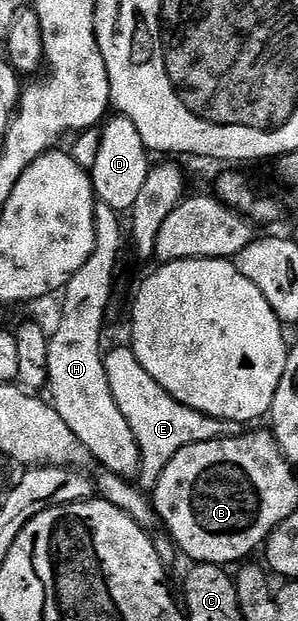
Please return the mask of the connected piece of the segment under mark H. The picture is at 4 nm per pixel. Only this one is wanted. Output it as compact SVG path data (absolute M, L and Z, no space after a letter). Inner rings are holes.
M98 201L94 208L94 250L85 264L73 274L61 294L63 306L61 316L54 330L50 333L48 344L48 380L47 394L49 401L61 420L65 421L69 430L73 432L81 444L99 462L102 469L106 469L121 475L125 479L132 479L139 473L140 446L137 444L133 430L128 421L117 407L117 402L110 391L108 378L105 376L103 364L103 326L105 316L113 294L113 282L115 280L115 268L119 260L119 254L125 242L125 234L121 232L118 211L109 208L104 202Z

